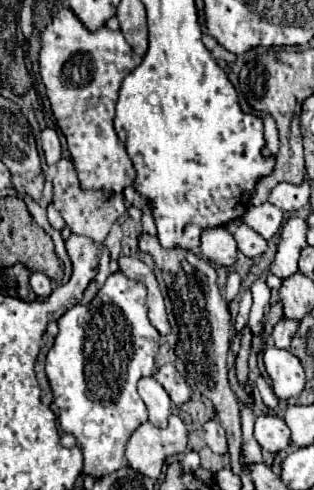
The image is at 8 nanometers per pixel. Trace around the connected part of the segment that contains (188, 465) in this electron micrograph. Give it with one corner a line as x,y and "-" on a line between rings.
186,452
186,454
182,456
180,464
182,464
182,472
184,472
184,474
192,474
192,472
194,472
194,468
196,468
196,466
200,466
198,452

